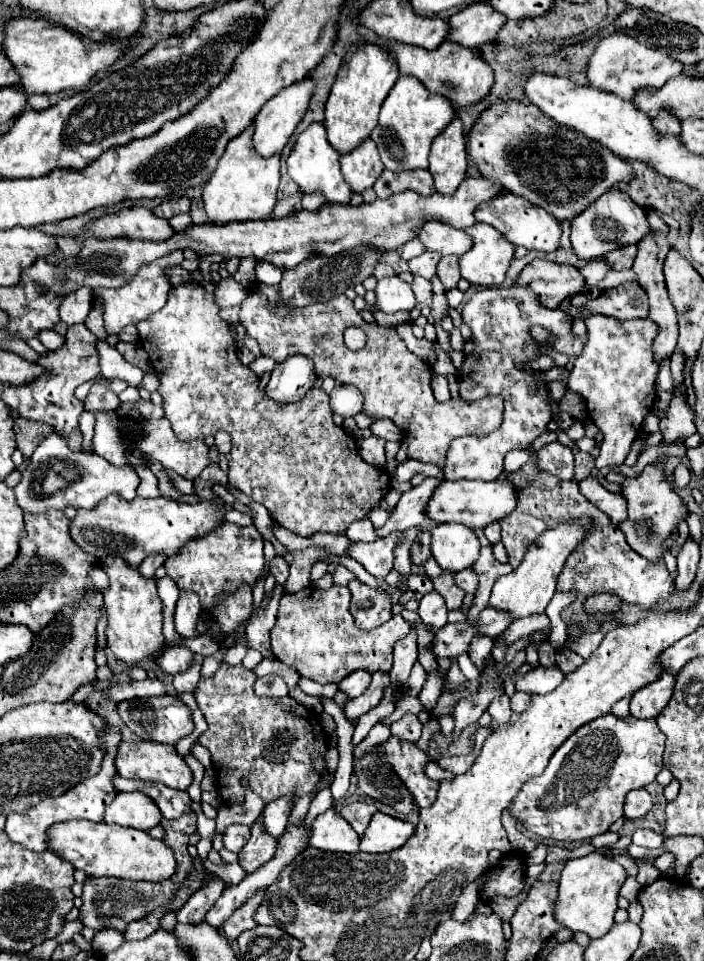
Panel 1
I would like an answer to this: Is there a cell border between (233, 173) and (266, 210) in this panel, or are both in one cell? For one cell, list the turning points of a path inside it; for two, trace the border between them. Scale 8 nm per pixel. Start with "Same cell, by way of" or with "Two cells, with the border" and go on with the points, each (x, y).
Same cell, by way of (263, 204)

